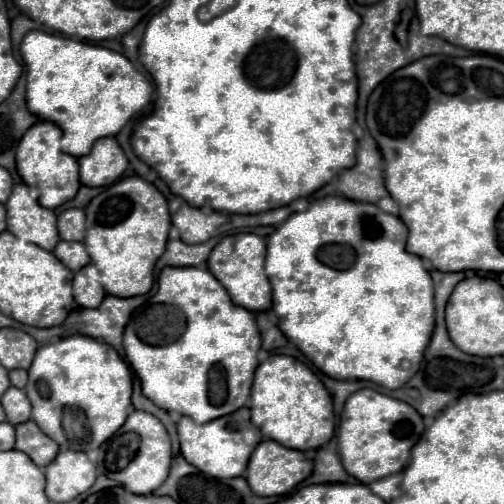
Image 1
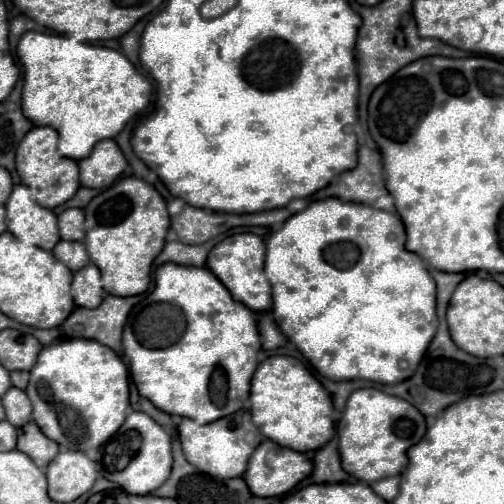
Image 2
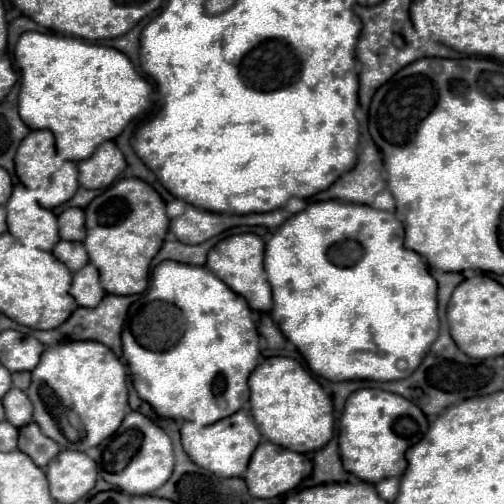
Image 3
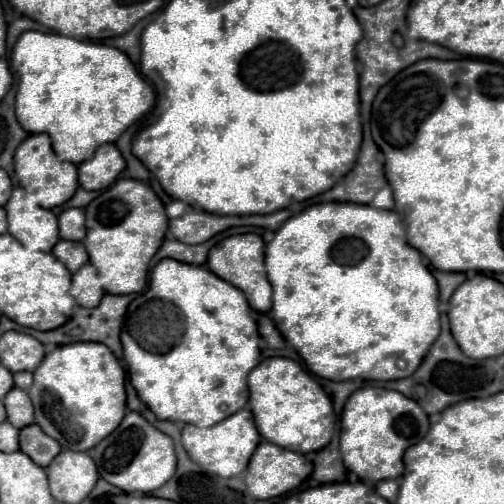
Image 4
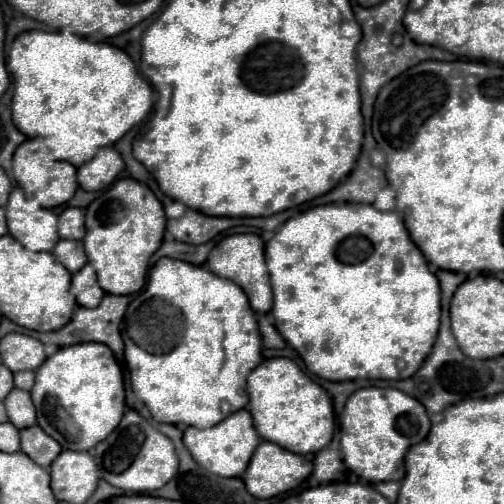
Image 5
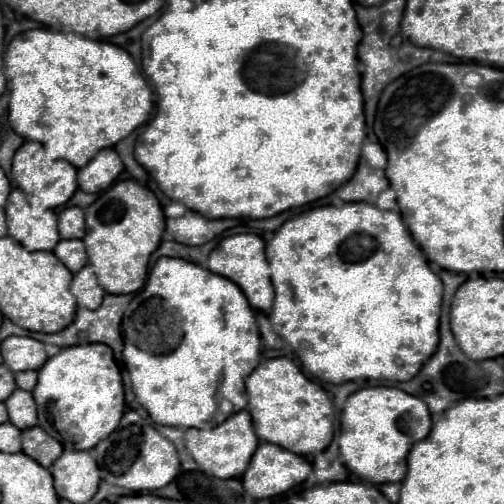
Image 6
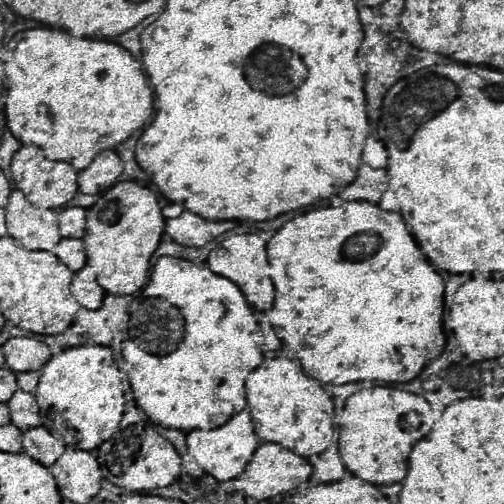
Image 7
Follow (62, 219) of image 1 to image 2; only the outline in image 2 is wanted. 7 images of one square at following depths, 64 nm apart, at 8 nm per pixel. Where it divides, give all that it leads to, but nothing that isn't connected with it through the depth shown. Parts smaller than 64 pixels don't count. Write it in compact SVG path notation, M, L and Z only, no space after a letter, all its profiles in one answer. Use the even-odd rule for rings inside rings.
M68 208L58 216L62 240L84 240L84 210Z

